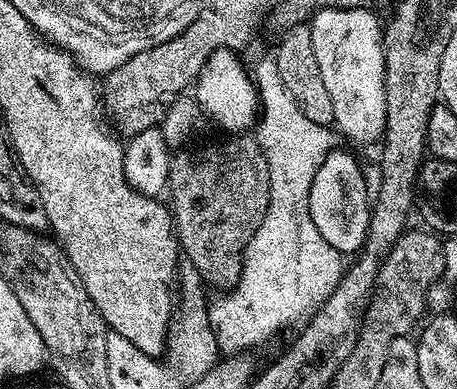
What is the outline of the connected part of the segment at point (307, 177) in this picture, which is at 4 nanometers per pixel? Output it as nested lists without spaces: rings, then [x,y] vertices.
[[[267,55],[256,63],[253,85],[261,106],[253,136],[265,155],[265,163],[269,163],[269,207],[265,211],[261,227],[257,227],[253,239],[249,239],[247,250],[243,252],[243,270],[238,284],[226,295],[216,296],[219,298],[216,301],[214,298],[207,307],[211,330],[219,344],[220,354],[223,355],[247,353],[250,349],[273,340],[278,333],[291,328],[294,330],[310,321],[311,316],[325,303],[325,299],[333,295],[345,268],[344,254],[329,247],[329,243],[321,239],[309,215],[309,187],[313,187],[313,175],[317,175],[317,167],[321,167],[325,155],[336,148],[336,130],[313,123],[313,119],[306,117],[295,106],[295,100],[289,95],[289,91],[285,91],[285,83],[281,83],[281,74],[277,72],[274,56]]]

